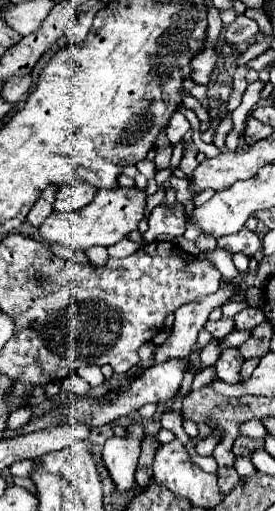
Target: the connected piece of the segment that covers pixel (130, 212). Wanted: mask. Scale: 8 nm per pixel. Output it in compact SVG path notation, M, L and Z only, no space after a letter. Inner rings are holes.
M133 187L133 189L99 189L95 199L83 207L83 211L73 211L73 213L57 213L53 211L47 221L39 227L39 235L47 247L53 243L71 247L77 251L87 251L91 247L111 247L125 239L131 231L137 229L139 221L145 217L145 191Z

